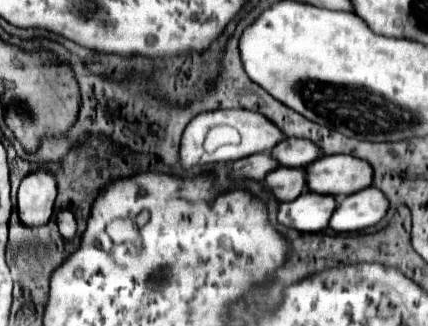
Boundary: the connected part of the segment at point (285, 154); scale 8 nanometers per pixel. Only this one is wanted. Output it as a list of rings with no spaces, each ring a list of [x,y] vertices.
[[[288,137],[280,141],[274,149],[272,155],[280,161],[280,165],[286,167],[306,167],[308,163],[316,161],[322,157],[322,149],[316,147],[310,139],[298,139],[298,137]]]

